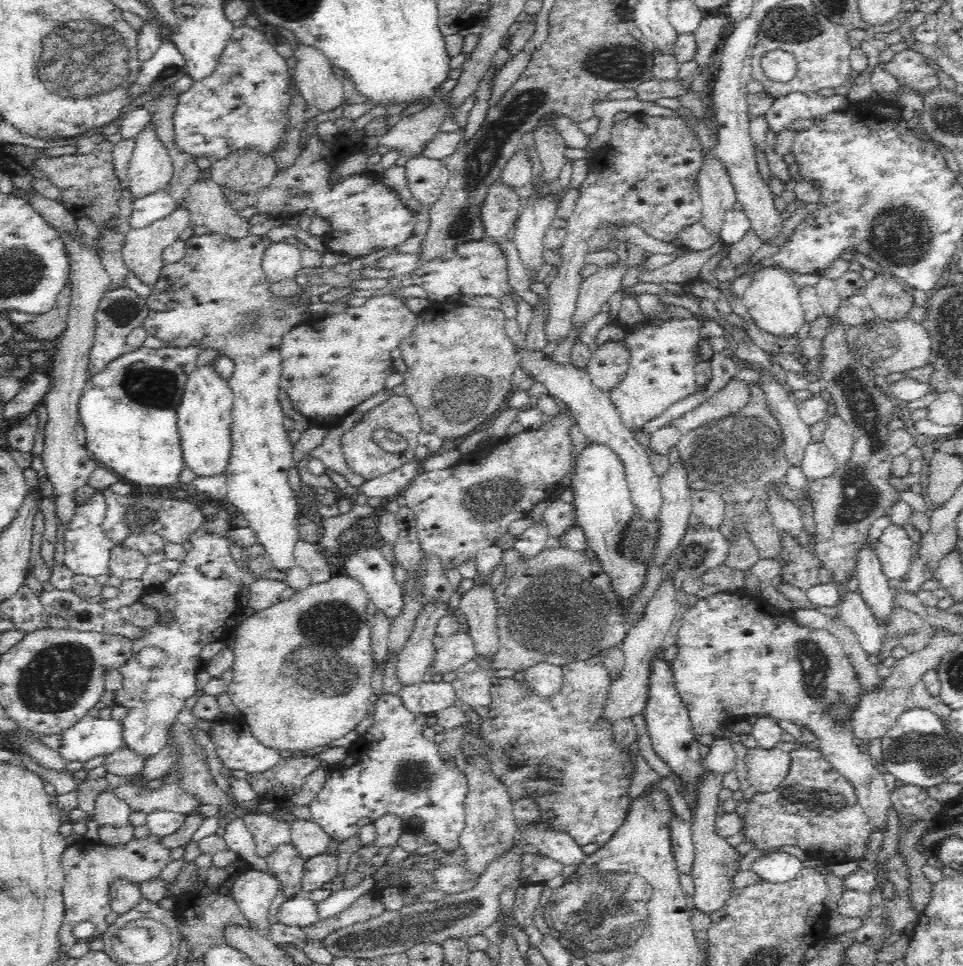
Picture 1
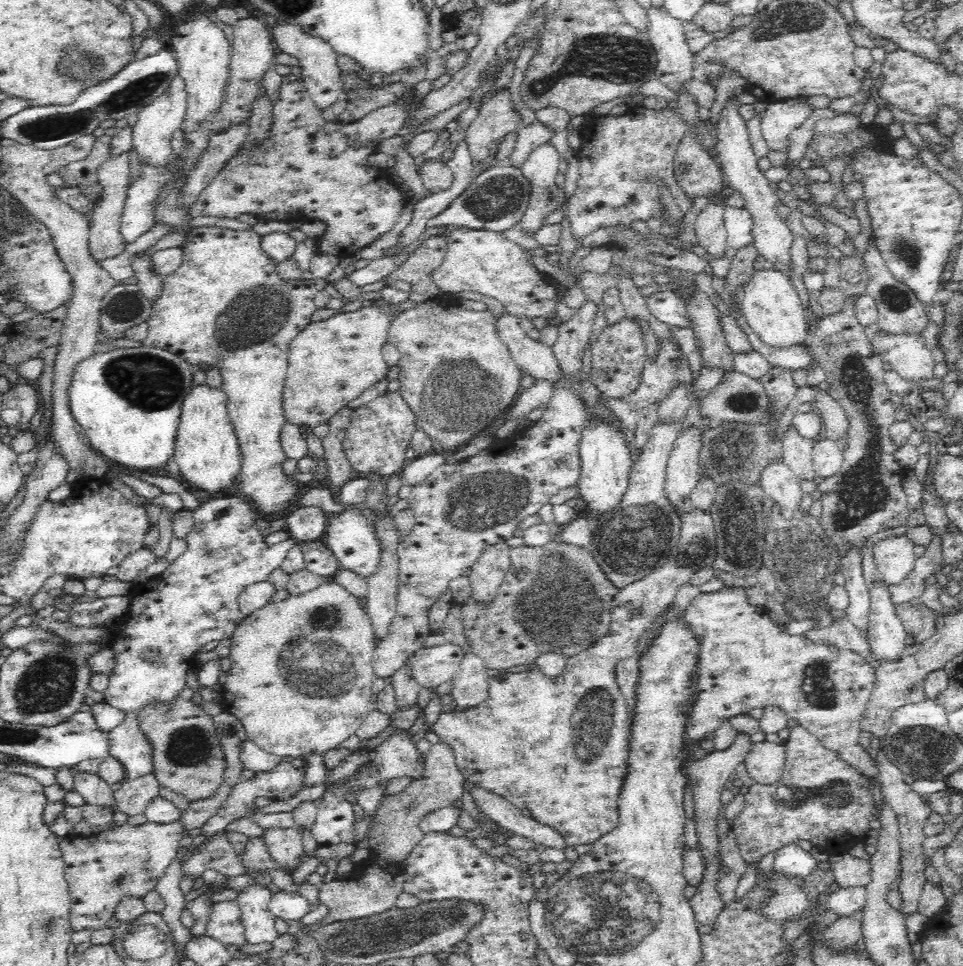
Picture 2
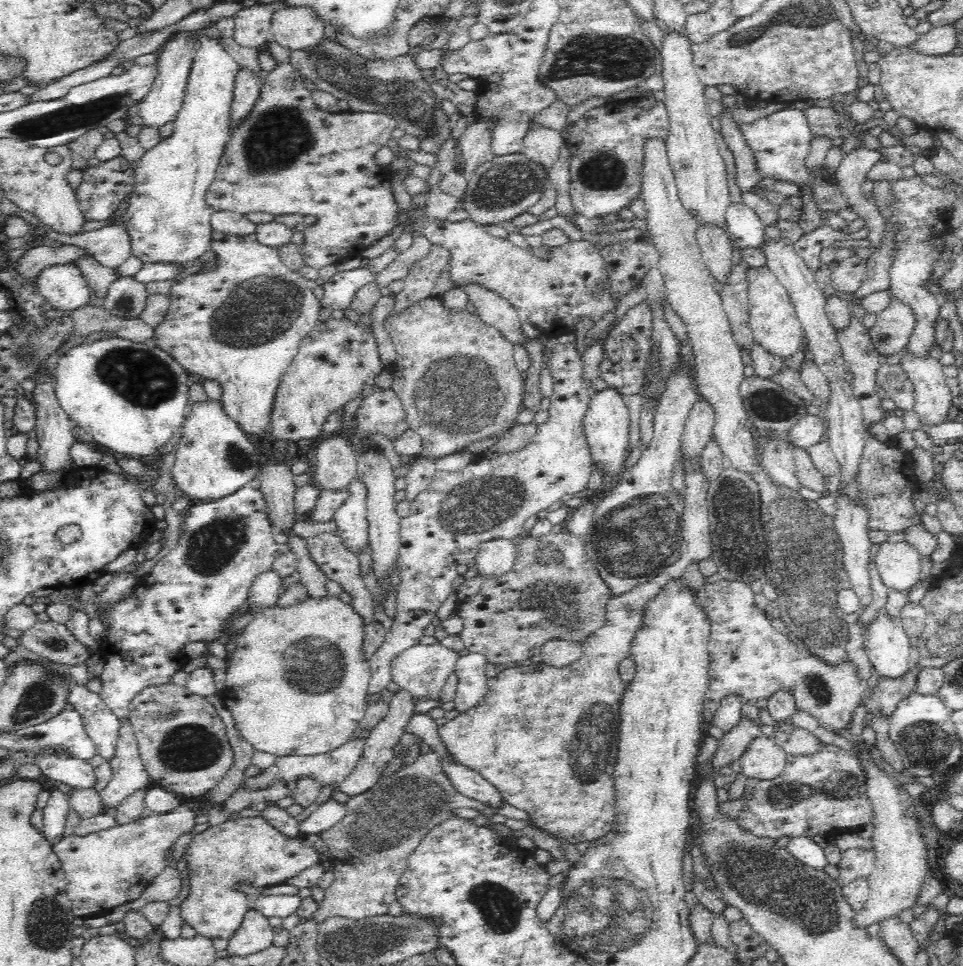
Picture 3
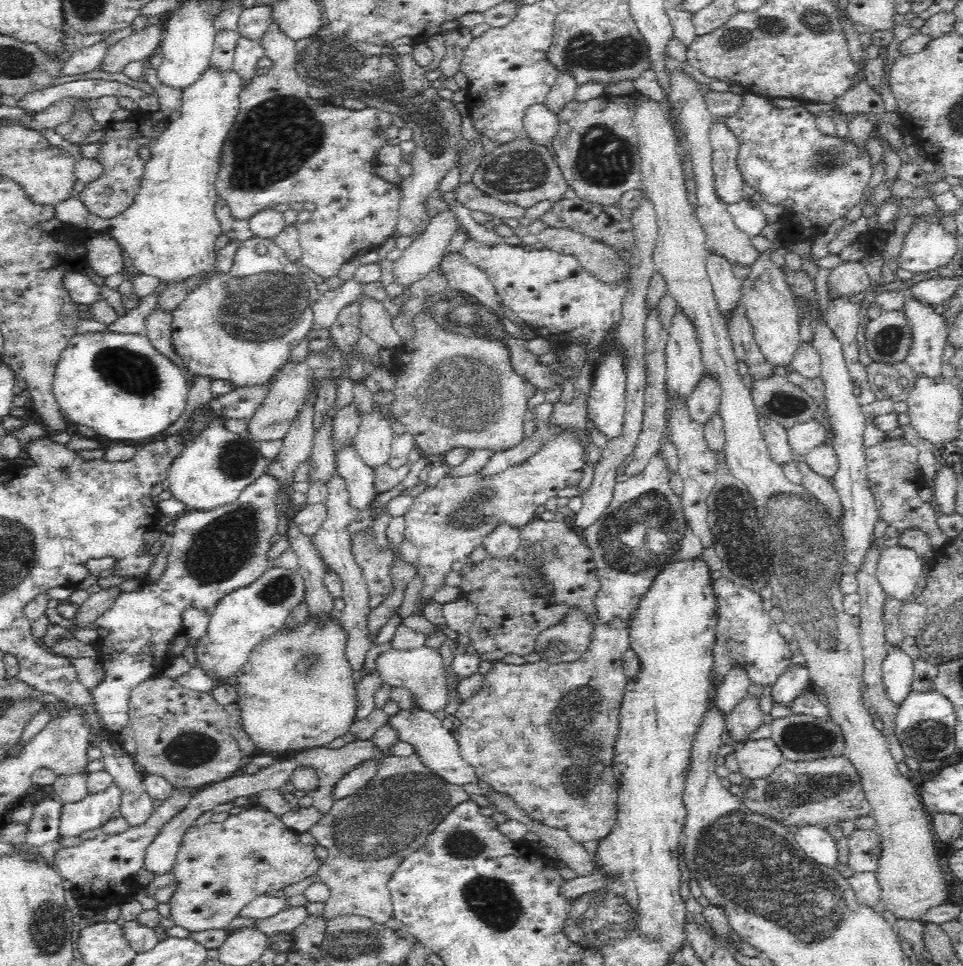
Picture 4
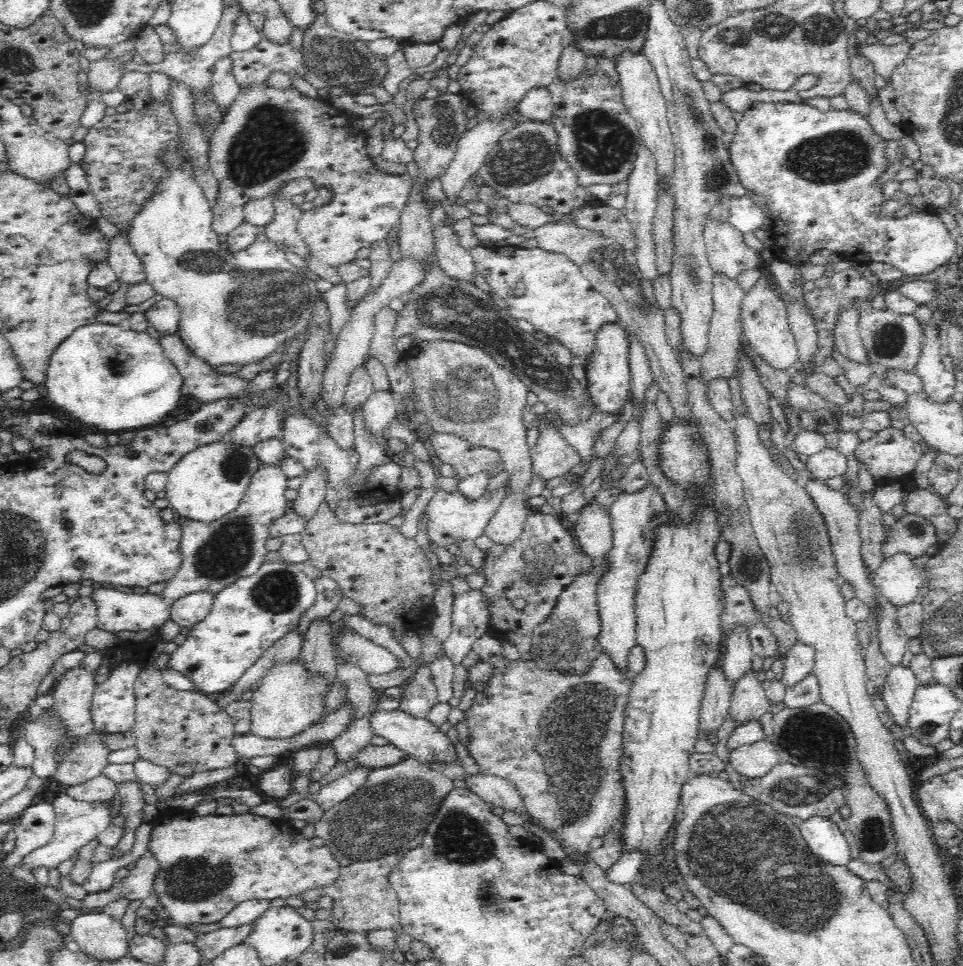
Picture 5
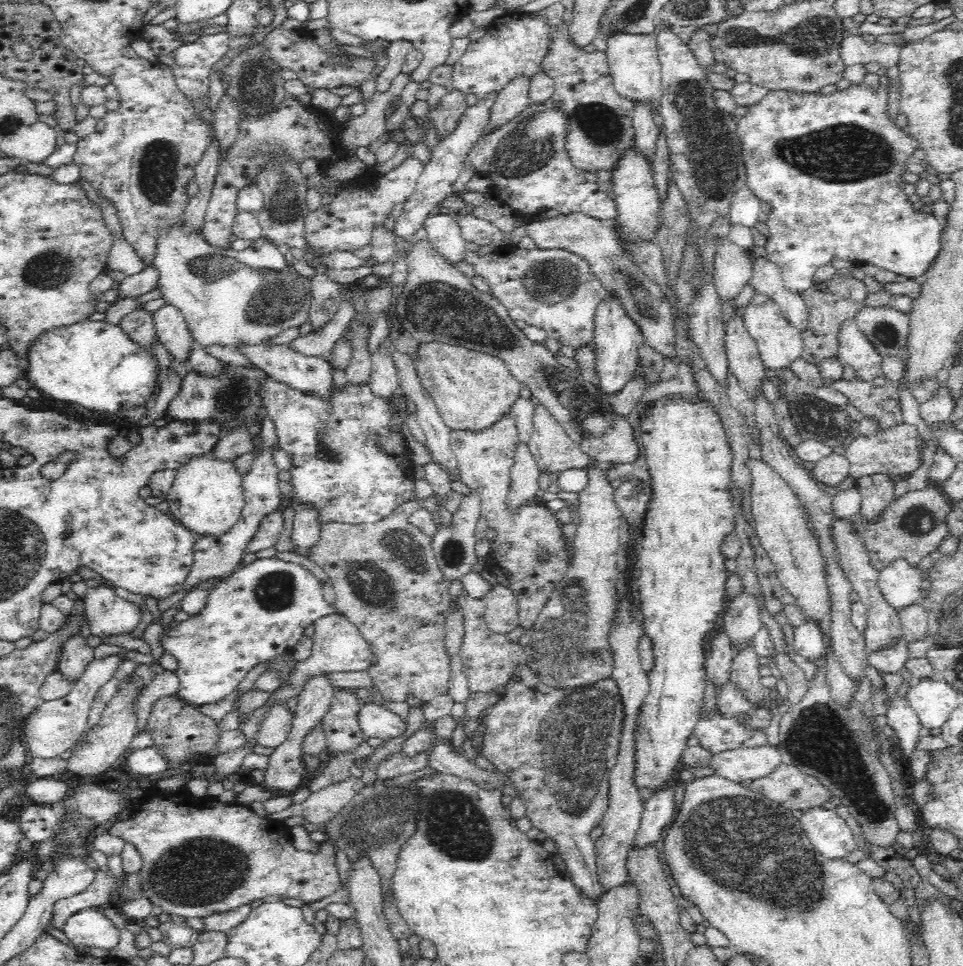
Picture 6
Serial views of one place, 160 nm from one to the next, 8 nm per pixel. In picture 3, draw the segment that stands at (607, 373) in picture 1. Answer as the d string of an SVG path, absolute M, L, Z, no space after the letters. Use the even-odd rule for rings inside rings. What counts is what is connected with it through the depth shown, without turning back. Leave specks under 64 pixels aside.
M642 301L631 309L608 330L606 340L602 342L604 354L600 360L599 378L606 382L609 388L613 388L623 398L640 393L647 382L646 366L651 356L653 341L652 313L647 301Z

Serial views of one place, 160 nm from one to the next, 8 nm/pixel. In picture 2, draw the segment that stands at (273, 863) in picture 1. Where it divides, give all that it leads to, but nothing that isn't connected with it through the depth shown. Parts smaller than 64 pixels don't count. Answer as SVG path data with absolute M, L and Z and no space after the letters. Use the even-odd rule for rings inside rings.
M270 828L263 834L263 844L270 858L286 874L294 874L305 856L301 833L292 828Z

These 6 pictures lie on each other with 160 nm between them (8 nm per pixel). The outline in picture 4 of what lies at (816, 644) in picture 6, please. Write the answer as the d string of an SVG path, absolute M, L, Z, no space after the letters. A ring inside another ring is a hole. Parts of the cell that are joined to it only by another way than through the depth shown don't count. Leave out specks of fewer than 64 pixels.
M798 659L794 666L790 666L790 670L786 670L772 686L772 701L774 704L790 709L794 700L803 694L811 684L806 665L803 660Z

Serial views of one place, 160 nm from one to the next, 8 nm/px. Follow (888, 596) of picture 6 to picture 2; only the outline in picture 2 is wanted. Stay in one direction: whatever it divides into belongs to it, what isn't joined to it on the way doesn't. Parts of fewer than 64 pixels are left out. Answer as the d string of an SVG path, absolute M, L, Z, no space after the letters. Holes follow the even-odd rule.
M888 534L886 538L876 542L873 556L877 566L877 574L888 584L898 584L912 570L915 560L915 544L906 534L897 536Z

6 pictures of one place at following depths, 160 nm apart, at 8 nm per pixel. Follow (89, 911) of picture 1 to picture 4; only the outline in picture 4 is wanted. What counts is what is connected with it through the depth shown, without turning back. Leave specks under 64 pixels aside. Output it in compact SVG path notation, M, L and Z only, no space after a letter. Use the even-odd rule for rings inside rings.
M173 788L170 798L155 808L152 811L152 816L142 822L142 824L130 826L130 828L120 834L103 833L96 836L96 838L82 840L78 846L56 849L53 858L54 867L61 874L67 889L70 890L70 896L74 898L74 902L76 902L80 908L91 908L93 910L98 908L106 909L112 904L118 905L124 900L130 899L140 888L144 888L143 885L136 881L134 876L144 868L146 848L152 844L152 840L156 839L156 836L159 836L159 832L163 830L163 827L166 827L177 814L180 814L180 812L184 810L191 798L192 794L188 788Z

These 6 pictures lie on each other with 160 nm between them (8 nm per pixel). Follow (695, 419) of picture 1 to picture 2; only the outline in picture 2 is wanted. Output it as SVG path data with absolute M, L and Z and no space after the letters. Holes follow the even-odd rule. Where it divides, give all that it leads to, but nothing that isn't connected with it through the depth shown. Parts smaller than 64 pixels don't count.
M732 370L725 373L723 381L708 393L706 398L702 398L698 414L700 414L701 423L703 420L712 420L713 423L731 423L732 421L754 421L757 423L769 419L769 414L766 412L768 403L769 400L764 394L759 379L753 379Z

